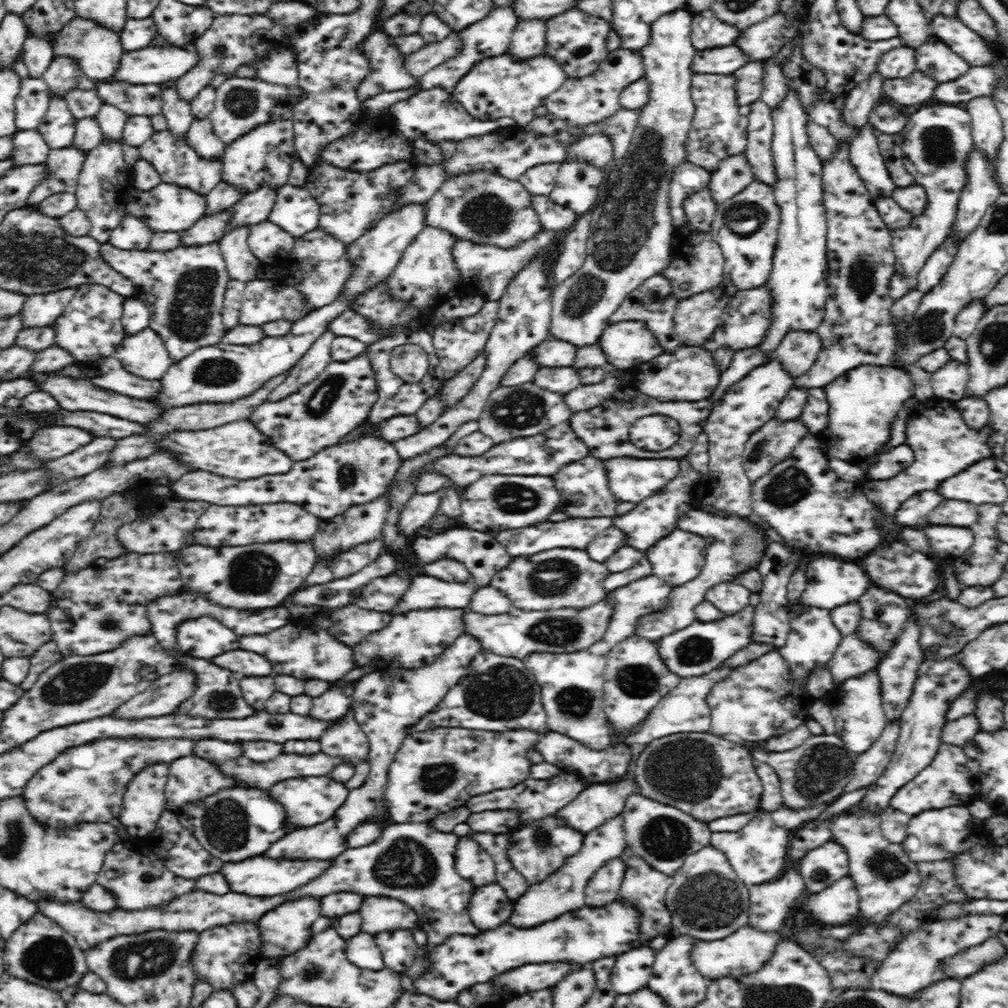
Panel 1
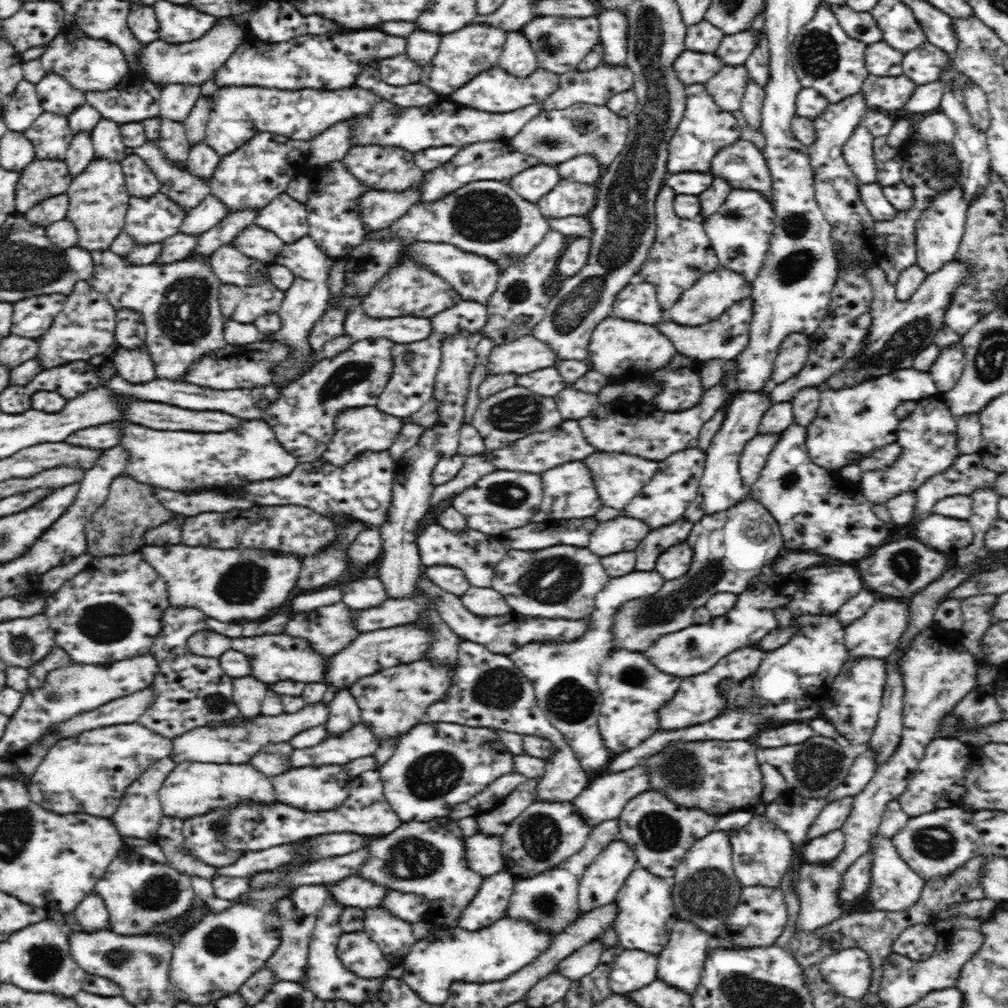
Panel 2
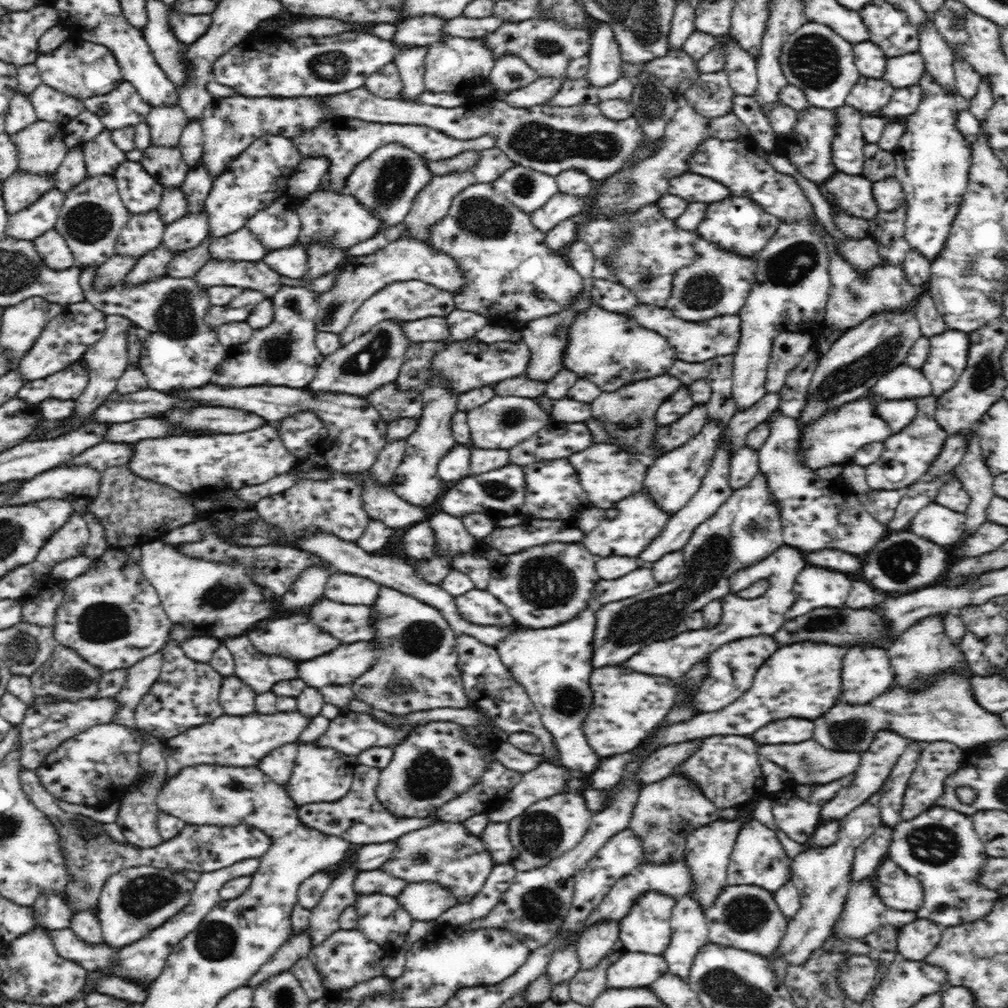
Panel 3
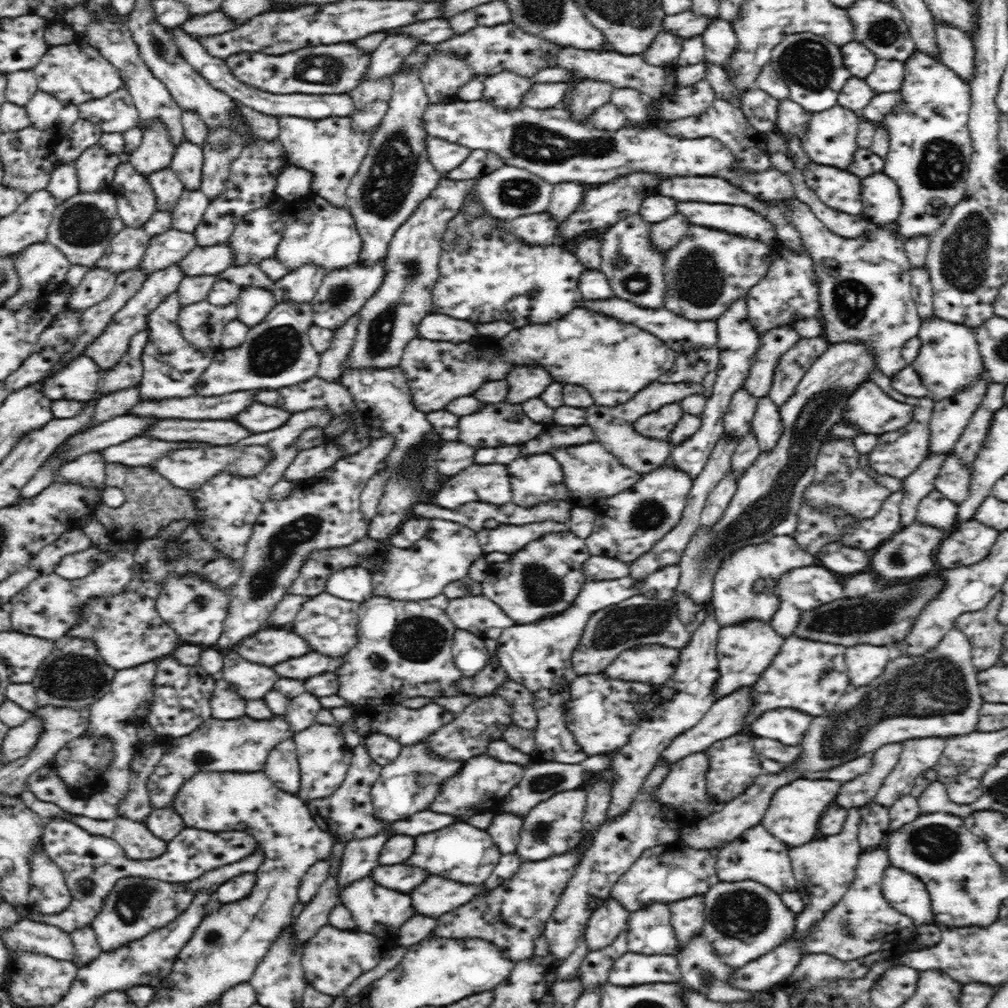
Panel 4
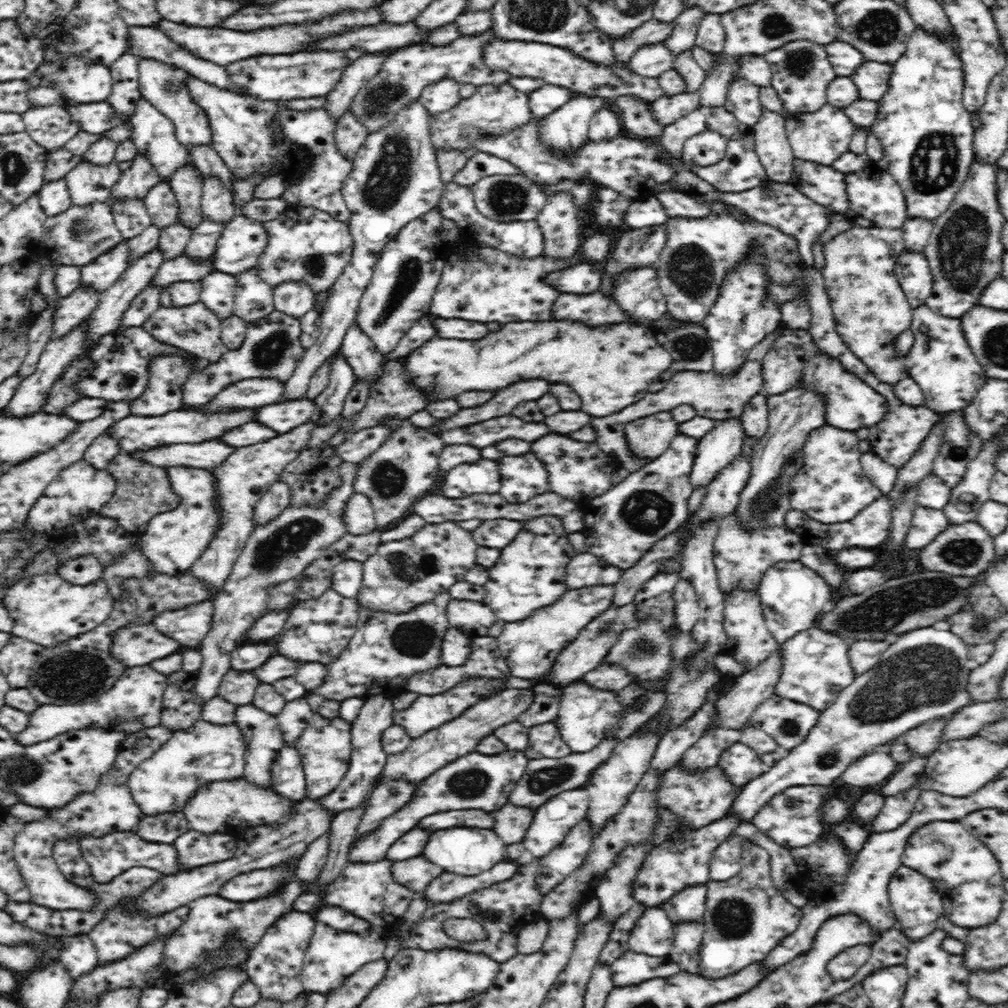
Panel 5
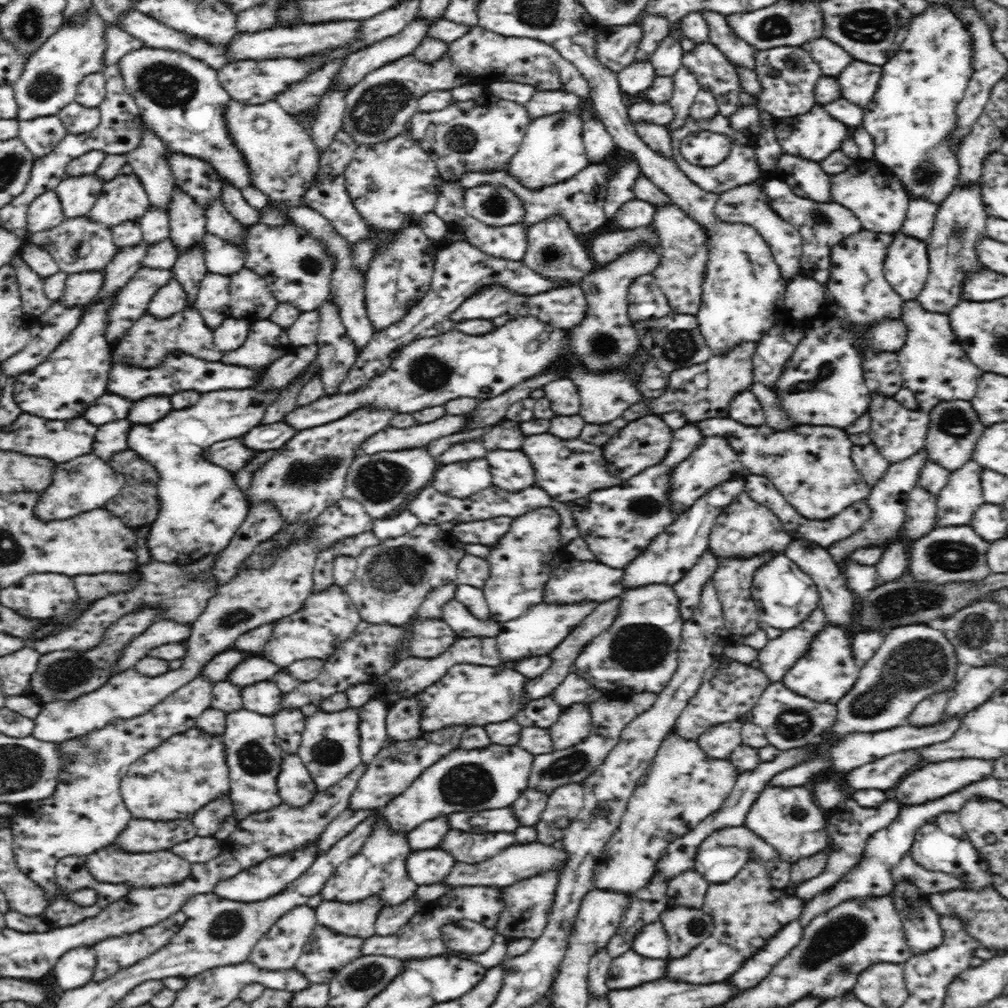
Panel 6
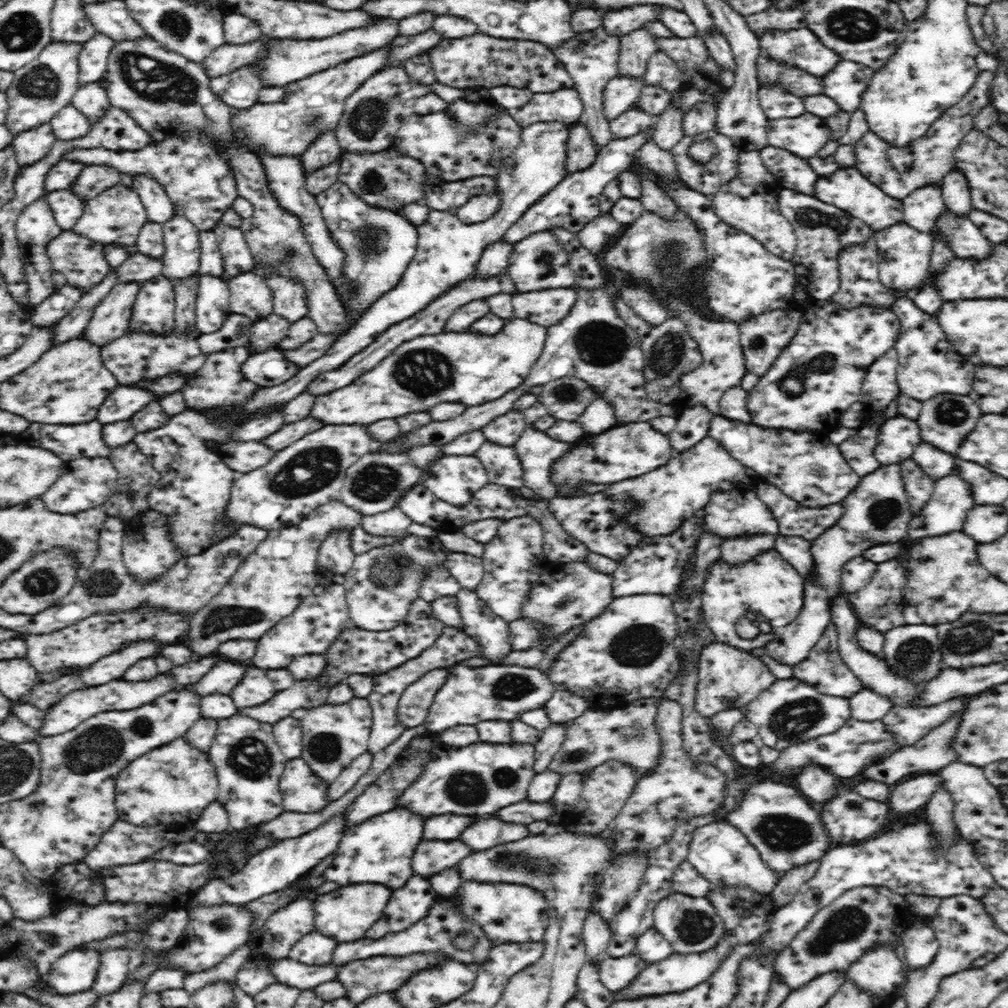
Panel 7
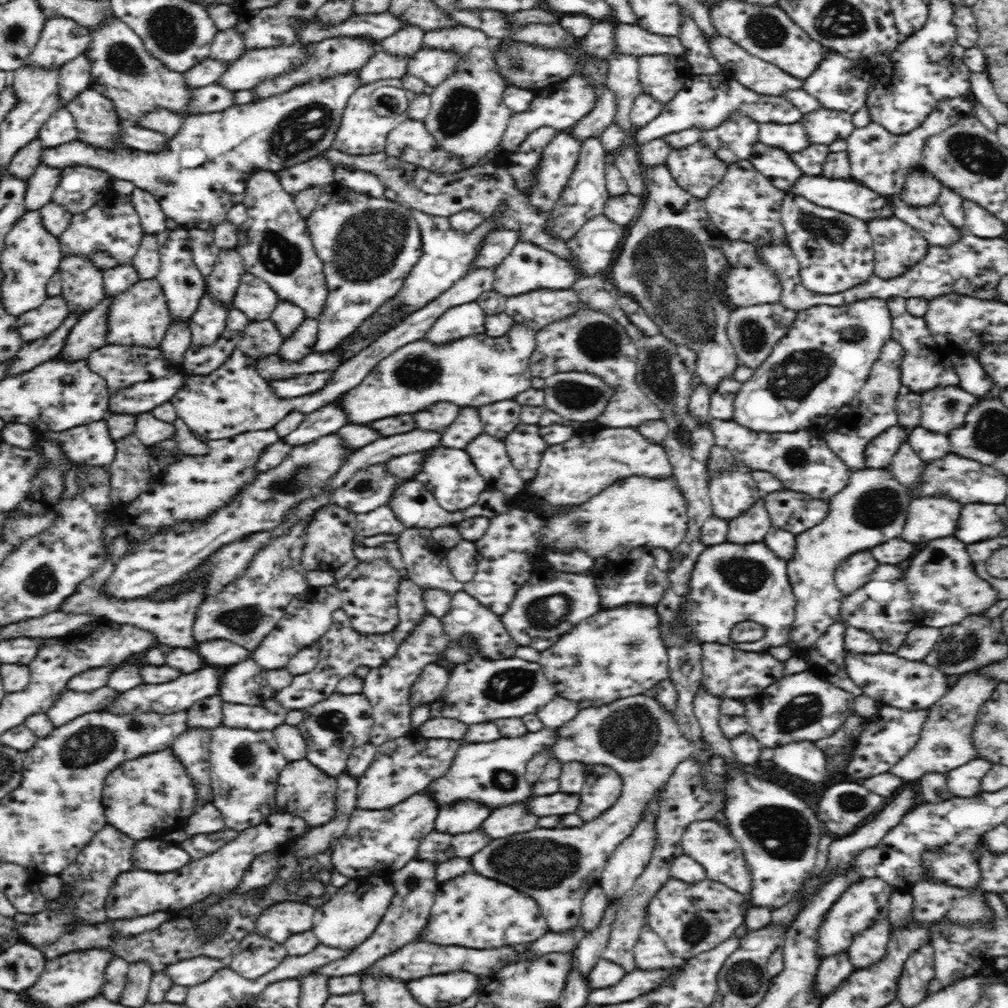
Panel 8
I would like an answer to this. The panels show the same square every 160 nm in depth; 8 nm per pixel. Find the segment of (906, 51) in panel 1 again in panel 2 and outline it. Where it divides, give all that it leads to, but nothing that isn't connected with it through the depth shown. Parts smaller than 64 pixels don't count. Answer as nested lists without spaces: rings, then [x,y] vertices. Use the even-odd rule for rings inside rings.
[[[880,41],[868,45],[864,53],[865,67],[869,74],[880,77],[897,77],[903,74],[902,59],[905,54]]]

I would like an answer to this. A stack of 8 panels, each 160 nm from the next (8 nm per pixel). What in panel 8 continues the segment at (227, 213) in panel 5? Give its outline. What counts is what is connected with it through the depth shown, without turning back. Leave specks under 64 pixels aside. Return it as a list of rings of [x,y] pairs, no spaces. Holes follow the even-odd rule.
[[[237,248],[221,250],[214,270],[205,278],[207,294],[222,305],[232,304],[245,273],[244,261]]]

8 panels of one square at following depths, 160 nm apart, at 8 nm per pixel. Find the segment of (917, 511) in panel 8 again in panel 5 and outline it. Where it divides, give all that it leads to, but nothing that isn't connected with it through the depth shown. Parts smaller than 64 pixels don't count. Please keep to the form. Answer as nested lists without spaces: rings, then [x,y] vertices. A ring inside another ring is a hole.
[[[996,436],[983,442],[982,450],[968,463],[960,482],[951,488],[951,499],[943,508],[950,525],[975,521],[978,509],[989,499],[990,481],[998,471],[995,458],[1001,451],[996,442],[999,442]]]

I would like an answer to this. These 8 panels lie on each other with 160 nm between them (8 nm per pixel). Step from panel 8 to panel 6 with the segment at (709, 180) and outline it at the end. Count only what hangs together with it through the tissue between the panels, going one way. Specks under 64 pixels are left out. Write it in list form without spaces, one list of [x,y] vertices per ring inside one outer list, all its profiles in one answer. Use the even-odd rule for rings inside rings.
[[[718,114],[714,118],[708,118],[708,120],[694,120],[693,118],[686,118],[684,120],[684,126],[678,128],[678,130],[672,130],[670,132],[672,156],[680,167],[680,170],[692,181],[697,184],[702,190],[712,193],[721,193],[736,188],[740,184],[750,184],[754,182],[758,177],[762,176],[760,166],[757,162],[756,151],[754,150],[755,138],[750,132],[744,130],[734,130],[730,126],[730,121],[727,117]],[[702,130],[710,130],[712,132],[725,134],[731,140],[731,148],[728,156],[722,161],[711,167],[701,167],[691,164],[682,157],[680,153],[680,141],[686,138],[688,134],[692,132],[700,132]]]

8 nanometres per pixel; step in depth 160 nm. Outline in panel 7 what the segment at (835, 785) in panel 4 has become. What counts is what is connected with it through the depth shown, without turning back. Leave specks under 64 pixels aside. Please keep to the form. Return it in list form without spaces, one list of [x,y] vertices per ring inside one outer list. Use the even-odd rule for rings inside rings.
[[[762,780],[746,788],[741,801],[727,814],[725,821],[746,836],[768,869],[779,873],[780,877],[788,870],[820,861],[826,854],[827,846],[830,846],[829,834],[820,820],[818,810],[808,806],[806,797],[798,789],[774,784],[770,780]]]

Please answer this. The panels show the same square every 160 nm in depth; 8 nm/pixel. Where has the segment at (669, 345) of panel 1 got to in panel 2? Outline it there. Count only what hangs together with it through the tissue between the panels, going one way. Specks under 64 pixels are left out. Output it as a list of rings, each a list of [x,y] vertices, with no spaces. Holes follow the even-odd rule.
[[[628,284],[616,295],[611,317],[640,321],[652,326],[662,320],[670,320],[662,311],[652,284]]]

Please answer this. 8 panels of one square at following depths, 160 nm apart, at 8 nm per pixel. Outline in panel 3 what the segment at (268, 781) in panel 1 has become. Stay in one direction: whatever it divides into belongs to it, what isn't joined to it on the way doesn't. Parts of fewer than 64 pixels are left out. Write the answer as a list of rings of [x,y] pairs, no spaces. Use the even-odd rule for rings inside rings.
[[[348,710],[334,718],[329,730],[314,741],[314,744],[321,748],[332,748],[347,756],[358,756],[372,746],[386,748],[401,744],[415,728],[415,726],[390,728],[366,712]]]

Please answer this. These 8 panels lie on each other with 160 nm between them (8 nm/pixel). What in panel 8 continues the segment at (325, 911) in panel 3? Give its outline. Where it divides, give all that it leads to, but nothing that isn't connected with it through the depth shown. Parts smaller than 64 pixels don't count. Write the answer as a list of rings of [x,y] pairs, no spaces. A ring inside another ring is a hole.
[[[545,728],[538,733],[528,732],[518,738],[502,737],[496,742],[477,744],[462,742],[456,757],[450,762],[448,772],[434,780],[426,792],[434,794],[434,799],[440,806],[456,802],[456,800],[476,800],[490,808],[522,802],[532,796],[531,787],[525,777],[528,761],[538,754],[553,752],[552,748],[556,745],[558,738],[556,730]]]

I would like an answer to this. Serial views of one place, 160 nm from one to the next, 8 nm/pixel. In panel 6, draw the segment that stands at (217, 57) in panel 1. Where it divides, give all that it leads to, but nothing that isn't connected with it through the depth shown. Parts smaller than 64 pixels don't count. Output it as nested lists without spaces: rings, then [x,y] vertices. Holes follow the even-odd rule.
[[[135,174],[118,175],[102,185],[87,218],[112,229],[128,220],[139,222],[148,208],[149,198],[141,180]]]

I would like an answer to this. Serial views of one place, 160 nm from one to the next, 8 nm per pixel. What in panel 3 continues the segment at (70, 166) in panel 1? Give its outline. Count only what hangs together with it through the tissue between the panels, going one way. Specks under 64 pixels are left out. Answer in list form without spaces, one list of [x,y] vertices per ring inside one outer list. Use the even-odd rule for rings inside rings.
[[[18,171],[6,180],[3,180],[3,201],[9,215],[24,210],[54,189],[53,174],[32,174]]]

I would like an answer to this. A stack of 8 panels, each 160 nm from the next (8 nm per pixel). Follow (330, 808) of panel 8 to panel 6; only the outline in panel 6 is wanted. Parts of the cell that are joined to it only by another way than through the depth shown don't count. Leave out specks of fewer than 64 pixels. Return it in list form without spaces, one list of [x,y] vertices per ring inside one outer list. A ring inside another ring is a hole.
[[[297,754],[284,756],[277,778],[277,788],[282,802],[294,808],[310,804],[318,792],[306,765]]]

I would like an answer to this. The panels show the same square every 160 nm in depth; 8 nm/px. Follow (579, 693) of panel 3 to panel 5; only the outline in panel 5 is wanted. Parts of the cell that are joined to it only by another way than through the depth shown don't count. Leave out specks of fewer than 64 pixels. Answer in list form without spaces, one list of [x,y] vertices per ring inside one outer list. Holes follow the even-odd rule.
[[[615,585],[590,586],[580,590],[568,590],[558,601],[540,607],[530,617],[520,621],[507,621],[498,635],[499,653],[510,667],[510,676],[538,679],[555,664],[556,656],[596,616],[611,608]],[[554,722],[532,726],[528,732],[528,748],[523,754],[530,760],[536,758],[562,758],[570,754],[570,748],[560,738],[560,731]]]

